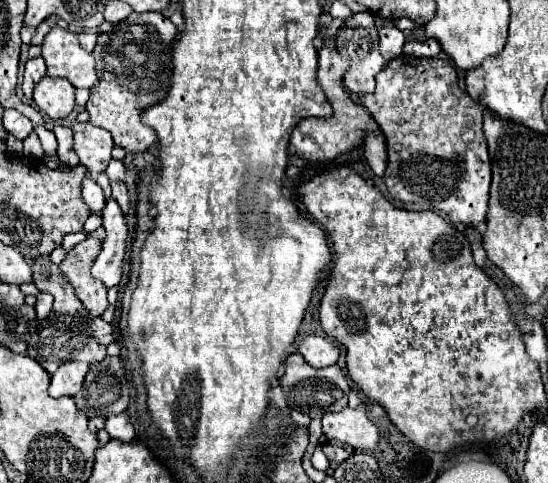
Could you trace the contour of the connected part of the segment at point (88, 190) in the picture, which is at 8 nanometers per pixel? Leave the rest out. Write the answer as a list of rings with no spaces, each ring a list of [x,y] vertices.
[[[86,171],[86,177],[82,181],[82,189],[84,189],[84,201],[90,209],[96,209],[96,211],[102,211],[104,209],[104,193],[102,193],[102,187],[90,179],[90,173]]]

